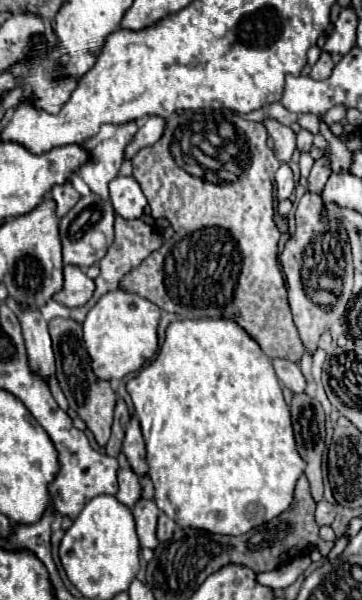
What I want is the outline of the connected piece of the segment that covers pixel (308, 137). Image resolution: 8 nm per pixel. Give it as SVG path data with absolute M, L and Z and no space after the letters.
M301 129L297 133L297 149L299 151L309 151L311 145L313 145L313 133L307 131L307 129Z

